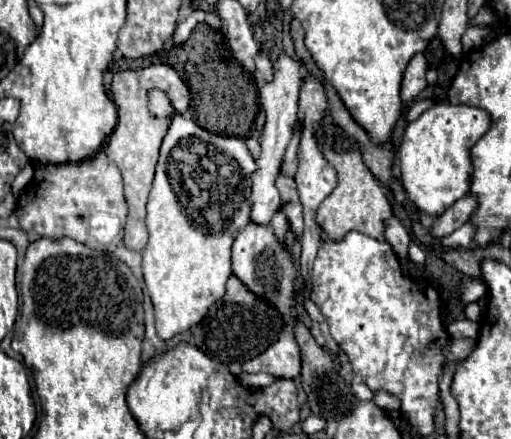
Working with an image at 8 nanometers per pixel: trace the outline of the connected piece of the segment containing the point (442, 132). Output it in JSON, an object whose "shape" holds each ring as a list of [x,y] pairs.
{"shape":[[[436,104],[406,126],[402,144],[398,148],[402,172],[400,180],[410,202],[420,212],[440,216],[456,200],[468,194],[472,176],[470,150],[488,132],[488,128],[488,112],[472,106],[452,104]]]}

